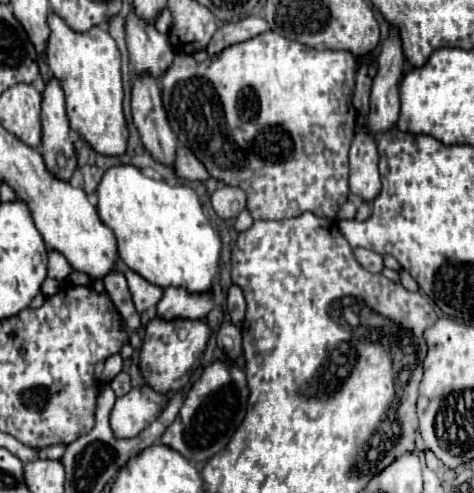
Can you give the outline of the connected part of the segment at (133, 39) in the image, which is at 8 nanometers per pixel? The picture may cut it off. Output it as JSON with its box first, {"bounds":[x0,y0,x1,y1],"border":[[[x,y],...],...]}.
{"bounds":[124,10,174,76],"border":[[[130,10],[126,16],[124,32],[130,62],[136,68],[136,72],[162,76],[174,60],[174,50],[170,50],[168,38],[158,34],[158,30],[154,30],[154,26],[148,20],[136,16],[134,10]]]}

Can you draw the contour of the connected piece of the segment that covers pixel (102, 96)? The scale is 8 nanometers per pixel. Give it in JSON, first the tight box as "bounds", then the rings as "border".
{"bounds":[46,14,126,154],"border":[[[48,14],[50,36],[46,40],[46,64],[50,72],[62,82],[66,94],[66,110],[70,118],[70,128],[78,130],[84,140],[94,146],[100,154],[122,154],[126,150],[126,120],[122,112],[122,76],[120,76],[120,52],[114,38],[108,34],[106,28],[94,26],[88,32],[74,32],[58,14]]]}

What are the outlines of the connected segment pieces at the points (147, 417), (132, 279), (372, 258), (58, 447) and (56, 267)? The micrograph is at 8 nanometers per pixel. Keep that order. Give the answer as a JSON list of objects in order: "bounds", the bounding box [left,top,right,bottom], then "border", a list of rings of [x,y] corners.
[{"bounds":[110,384,166,438],"border":[[[146,384],[136,386],[116,400],[110,414],[110,426],[118,438],[134,438],[154,422],[154,418],[158,418],[166,404],[166,394],[160,394]]]},{"bounds":[122,268,164,312],"border":[[[122,268],[122,270],[124,270],[124,276],[128,280],[128,286],[130,286],[136,310],[144,312],[148,308],[154,308],[160,302],[162,294],[164,294],[164,288],[150,284],[148,280],[144,280],[140,274],[136,274],[130,268]]]},{"bounds":[354,248,384,272],"border":[[[354,248],[354,256],[358,260],[360,266],[364,266],[370,272],[382,272],[384,264],[382,264],[382,256],[368,250],[368,248]]]},{"bounds":[40,444,66,460],"border":[[[52,444],[40,450],[40,458],[42,460],[60,460],[62,454],[66,452],[66,444]]]},{"bounds":[48,250,72,282],"border":[[[54,250],[48,252],[48,258],[50,258],[50,262],[48,262],[48,276],[58,280],[58,282],[62,282],[72,272],[68,260],[60,252],[54,252]]]}]

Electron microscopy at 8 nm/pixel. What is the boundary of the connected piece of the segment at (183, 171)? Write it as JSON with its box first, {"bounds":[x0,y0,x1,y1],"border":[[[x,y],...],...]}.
{"bounds":[174,146,206,180],"border":[[[178,146],[176,148],[176,158],[174,158],[174,172],[180,180],[206,180],[206,168],[202,166],[202,162],[198,162],[198,158],[194,158],[194,154],[190,154],[190,150],[186,150],[186,146]]]}

